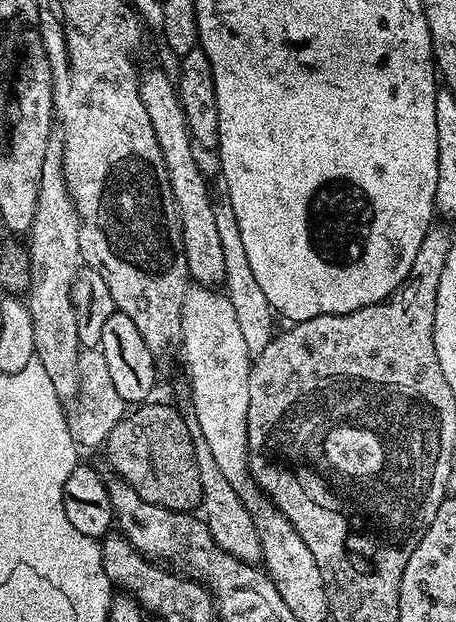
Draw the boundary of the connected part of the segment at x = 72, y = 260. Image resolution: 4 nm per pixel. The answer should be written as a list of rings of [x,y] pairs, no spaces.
[[[55,130],[49,135],[47,155],[43,158],[43,174],[39,177],[39,199],[35,201],[35,222],[27,233],[29,249],[29,291],[24,297],[25,305],[31,310],[31,322],[35,329],[36,360],[43,362],[51,382],[55,385],[55,394],[63,402],[76,401],[81,390],[81,354],[79,330],[75,327],[75,306],[71,302],[71,282],[78,268],[82,267],[79,250],[79,214],[75,202],[69,193],[67,178],[63,170],[63,134]]]

